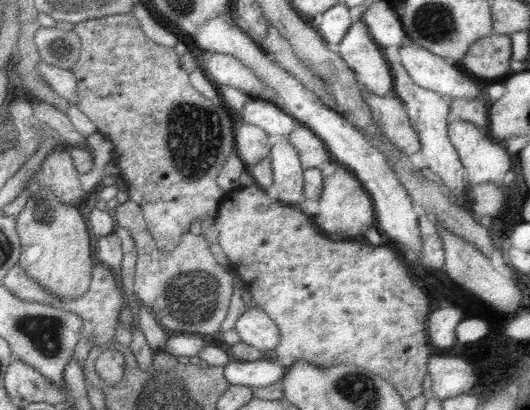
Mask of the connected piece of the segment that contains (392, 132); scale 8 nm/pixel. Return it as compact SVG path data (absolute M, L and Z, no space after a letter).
M361 87L361 97L371 111L371 121L379 127L383 137L401 149L407 157L421 149L419 135L409 123L407 107L399 97L379 97Z

